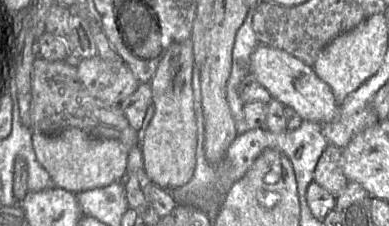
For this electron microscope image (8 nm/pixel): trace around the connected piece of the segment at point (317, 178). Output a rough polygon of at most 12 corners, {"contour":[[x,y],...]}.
{"contour":[[329,143],[314,182],[336,198],[349,182],[342,149]]}

